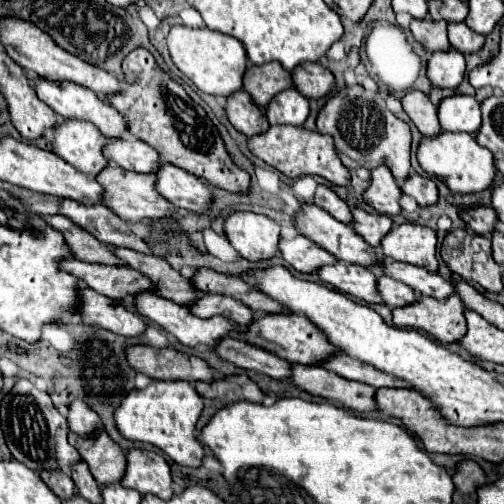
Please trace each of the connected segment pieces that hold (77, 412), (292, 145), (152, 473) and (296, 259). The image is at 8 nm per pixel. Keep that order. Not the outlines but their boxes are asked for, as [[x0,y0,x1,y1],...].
[[67,402,103,438],[249,126,351,186],[121,450,173,500],[279,236,337,272]]

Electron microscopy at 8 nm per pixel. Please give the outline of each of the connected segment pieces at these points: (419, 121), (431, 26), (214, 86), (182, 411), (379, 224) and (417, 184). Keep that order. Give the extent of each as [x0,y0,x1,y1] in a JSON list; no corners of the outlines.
[[403,92,443,138],[411,18,449,52],[167,26,247,96],[115,380,203,468],[351,208,393,248],[401,174,439,206]]

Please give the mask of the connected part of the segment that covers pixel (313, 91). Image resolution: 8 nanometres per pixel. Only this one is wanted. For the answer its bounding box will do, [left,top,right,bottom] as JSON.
[293,62,335,98]

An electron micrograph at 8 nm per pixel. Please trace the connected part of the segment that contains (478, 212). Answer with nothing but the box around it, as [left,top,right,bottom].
[463,208,497,236]

